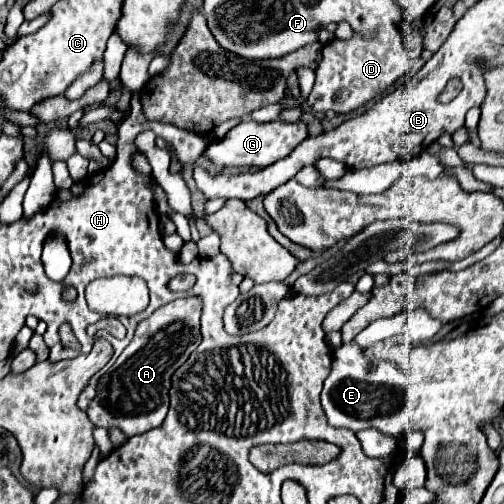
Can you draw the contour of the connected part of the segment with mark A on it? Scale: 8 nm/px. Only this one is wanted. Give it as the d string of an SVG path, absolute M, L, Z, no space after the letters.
M186 297L162 305L148 319L138 323L134 339L104 377L108 393L98 393L86 409L96 427L118 427L126 437L134 437L158 427L164 421L168 411L170 377L202 341L200 311L202 301L198 297Z

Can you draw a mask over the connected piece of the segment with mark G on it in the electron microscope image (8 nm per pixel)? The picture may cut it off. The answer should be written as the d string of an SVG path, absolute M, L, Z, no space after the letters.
M242 121L226 137L216 139L208 145L204 155L208 155L220 167L268 167L294 151L294 147L306 139L306 127L302 123L284 123L284 121L270 121L270 123L256 123L256 121Z

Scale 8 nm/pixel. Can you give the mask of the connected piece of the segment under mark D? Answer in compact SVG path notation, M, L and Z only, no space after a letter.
M384 27L380 29L378 37L374 41L364 41L360 35L354 35L352 39L348 41L340 41L340 39L332 39L330 43L326 43L322 47L322 61L316 69L316 83L314 83L314 89L312 93L308 95L308 105L314 109L314 111L334 111L334 113L350 113L350 111L356 111L358 107L362 107L364 103L368 103L370 99L374 99L376 95L382 95L402 73L400 73L400 67L404 63L404 57L406 57L406 47L404 47L404 41L402 41L402 35L396 27Z

